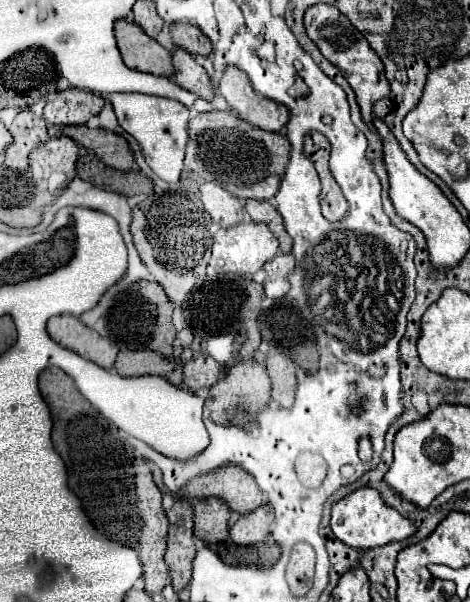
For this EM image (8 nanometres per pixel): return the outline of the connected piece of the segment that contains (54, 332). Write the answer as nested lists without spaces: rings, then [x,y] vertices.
[[[52,316],[46,324],[46,330],[54,342],[98,364],[100,368],[110,370],[114,366],[114,360],[118,354],[118,348],[114,346],[114,342],[86,328],[78,318]]]

